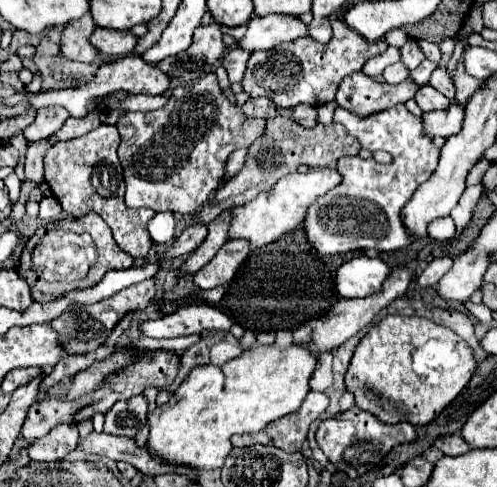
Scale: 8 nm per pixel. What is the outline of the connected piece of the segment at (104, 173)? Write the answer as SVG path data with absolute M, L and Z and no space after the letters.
M100 125L84 137L62 141L54 145L44 157L44 181L50 185L52 195L60 201L62 209L72 217L84 217L88 211L100 213L110 225L114 239L132 257L146 257L152 239L146 223L154 215L152 209L128 209L124 203L124 175L118 159L120 135L114 125Z

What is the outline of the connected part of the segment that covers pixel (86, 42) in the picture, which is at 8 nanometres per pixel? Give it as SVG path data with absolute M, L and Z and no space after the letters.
M86 13L86 17L80 17L78 21L70 21L60 41L60 55L72 61L84 61L84 63L96 61L98 49L94 49L94 45L90 43L94 29L96 29L96 23L90 13Z

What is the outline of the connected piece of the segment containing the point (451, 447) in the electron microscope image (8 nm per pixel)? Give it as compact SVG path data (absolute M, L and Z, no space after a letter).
M444 435L444 437L438 437L434 441L434 447L440 449L444 455L464 455L470 451L470 445L458 435Z

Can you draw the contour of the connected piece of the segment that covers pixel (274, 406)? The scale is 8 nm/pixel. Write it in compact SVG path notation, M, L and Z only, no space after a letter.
M256 345L222 367L202 365L192 369L170 401L148 413L148 453L168 465L186 465L196 471L220 469L232 451L230 437L234 433L256 433L268 423L300 409L310 391L308 381L314 367L316 357L306 345L290 345L288 349Z

